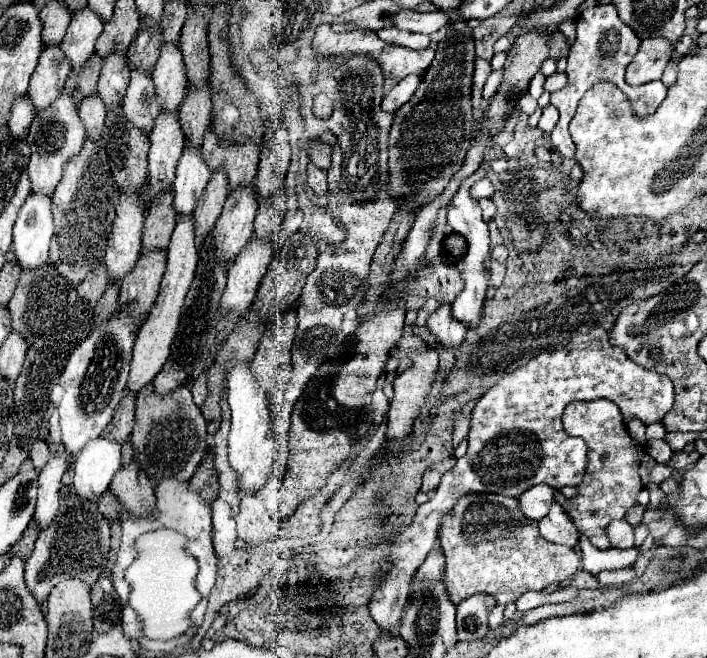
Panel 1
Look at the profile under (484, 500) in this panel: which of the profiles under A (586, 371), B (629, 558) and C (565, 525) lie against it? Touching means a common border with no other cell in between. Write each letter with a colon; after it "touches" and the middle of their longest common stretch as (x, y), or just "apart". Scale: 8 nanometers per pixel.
A: touches (459, 498)
B: touches (580, 557)
C: touches (552, 541)

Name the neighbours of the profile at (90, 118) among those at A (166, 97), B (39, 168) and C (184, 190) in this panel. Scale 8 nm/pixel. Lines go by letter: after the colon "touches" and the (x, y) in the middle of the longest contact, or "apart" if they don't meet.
A: apart
B: touches (81, 121)
C: apart

